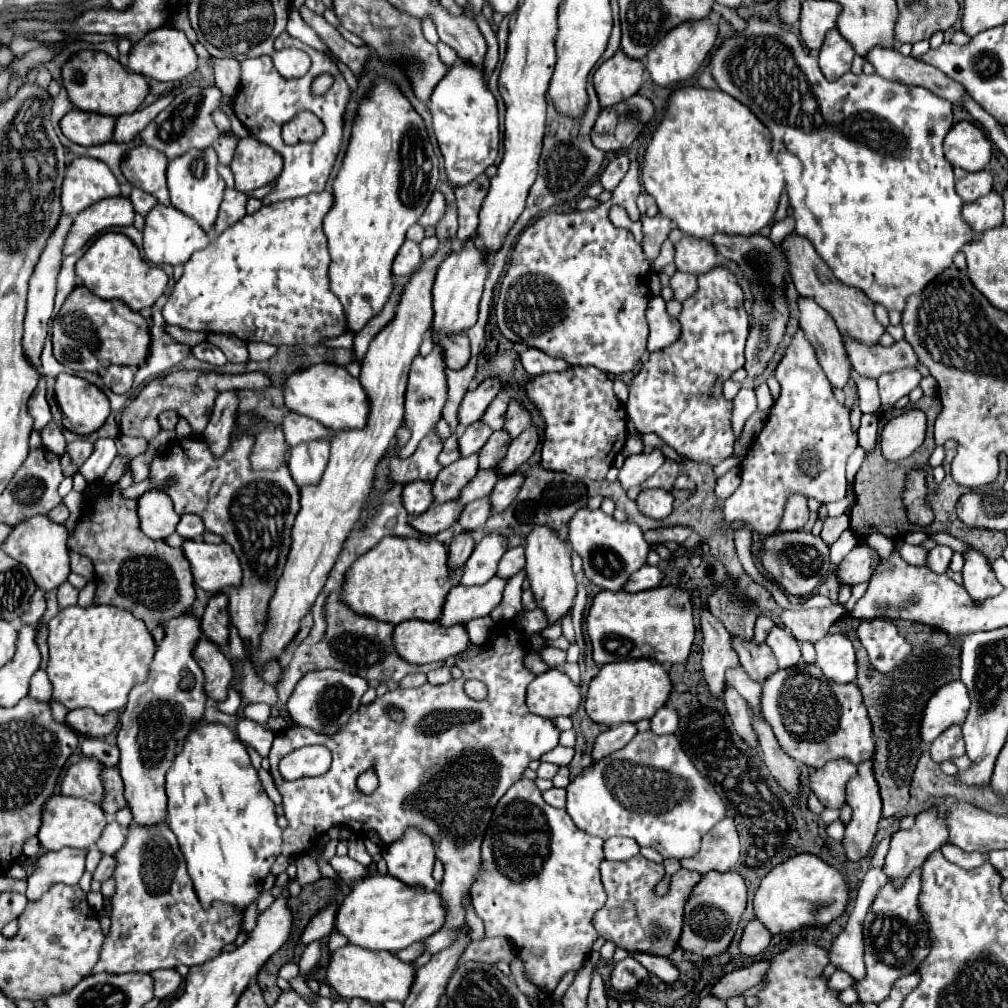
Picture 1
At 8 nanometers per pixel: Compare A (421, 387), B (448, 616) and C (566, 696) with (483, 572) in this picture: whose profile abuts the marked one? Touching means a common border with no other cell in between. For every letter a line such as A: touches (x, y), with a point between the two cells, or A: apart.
A: apart
B: touches (476, 585)
C: apart

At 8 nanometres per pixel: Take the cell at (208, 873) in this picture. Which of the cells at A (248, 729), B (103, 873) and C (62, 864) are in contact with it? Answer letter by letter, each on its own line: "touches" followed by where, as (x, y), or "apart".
A: touches (240, 739)
B: apart
C: apart

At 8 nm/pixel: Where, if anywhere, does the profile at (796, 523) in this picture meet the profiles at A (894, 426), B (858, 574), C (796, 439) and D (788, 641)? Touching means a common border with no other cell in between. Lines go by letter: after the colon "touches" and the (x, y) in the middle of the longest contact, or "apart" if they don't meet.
A: apart
B: apart
C: touches (785, 503)
D: apart

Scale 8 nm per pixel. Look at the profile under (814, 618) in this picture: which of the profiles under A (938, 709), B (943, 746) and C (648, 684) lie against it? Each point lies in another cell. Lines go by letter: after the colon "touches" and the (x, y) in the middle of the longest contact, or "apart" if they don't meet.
A: apart
B: apart
C: apart

